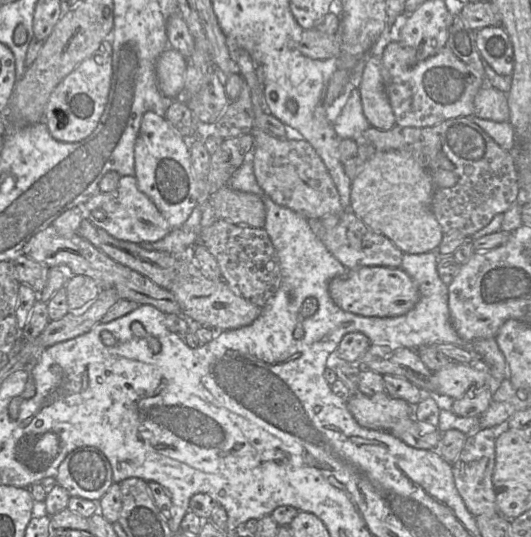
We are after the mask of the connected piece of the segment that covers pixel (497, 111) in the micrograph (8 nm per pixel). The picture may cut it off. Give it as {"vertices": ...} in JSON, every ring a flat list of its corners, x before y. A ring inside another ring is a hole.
{"vertices":[[484,84,474,99,474,116,495,122,509,121,507,93]]}

